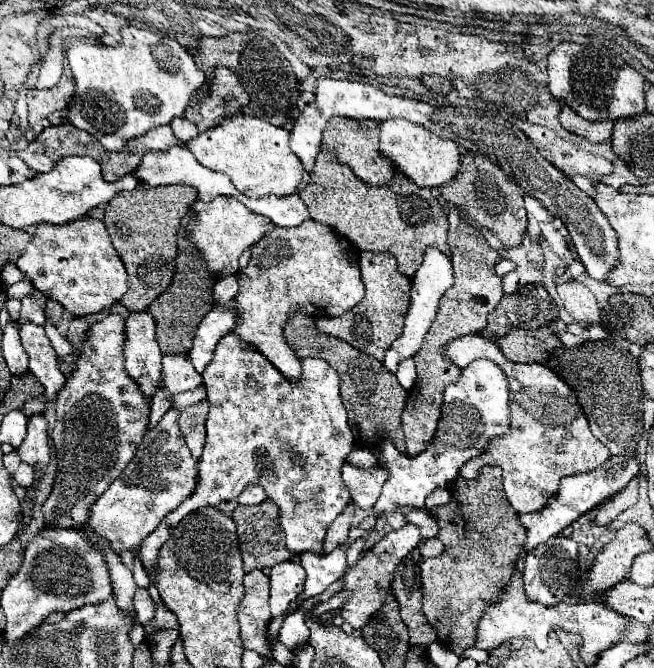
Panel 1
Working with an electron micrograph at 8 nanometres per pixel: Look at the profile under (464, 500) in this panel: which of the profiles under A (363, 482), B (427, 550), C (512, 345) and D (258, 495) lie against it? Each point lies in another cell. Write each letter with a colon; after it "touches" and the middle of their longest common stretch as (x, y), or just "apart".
A: apart
B: touches (439, 553)
C: apart
D: apart

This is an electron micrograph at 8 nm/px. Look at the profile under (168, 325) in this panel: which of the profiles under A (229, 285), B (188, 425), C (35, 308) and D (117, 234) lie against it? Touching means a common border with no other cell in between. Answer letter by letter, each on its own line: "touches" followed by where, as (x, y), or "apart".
A: touches (211, 292)
B: apart
C: apart
D: touches (171, 279)

